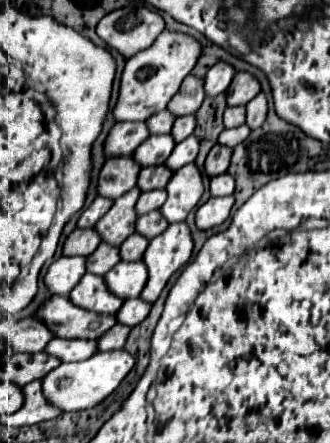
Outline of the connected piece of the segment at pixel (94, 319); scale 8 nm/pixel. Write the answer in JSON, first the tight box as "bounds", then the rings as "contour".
{"bounds":[38,296,118,340],"contour":[[[52,296],[40,310],[38,318],[48,322],[58,338],[92,340],[108,332],[118,320],[114,314],[96,314],[74,306],[64,296]]]}

